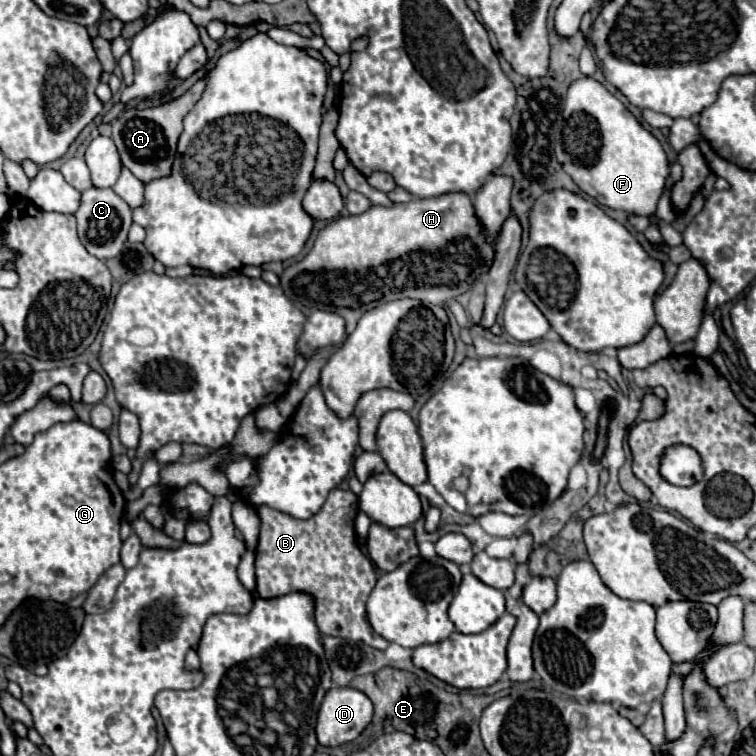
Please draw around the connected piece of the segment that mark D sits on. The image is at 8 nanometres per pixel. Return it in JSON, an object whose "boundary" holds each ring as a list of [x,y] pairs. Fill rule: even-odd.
{"boundary":[[[351,686],[331,688],[319,708],[317,740],[321,746],[341,746],[353,742],[371,722],[371,700]]]}

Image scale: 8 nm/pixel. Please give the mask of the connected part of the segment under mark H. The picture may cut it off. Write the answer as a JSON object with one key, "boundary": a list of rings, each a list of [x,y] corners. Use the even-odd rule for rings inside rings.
{"boundary":[[[445,194],[445,196],[437,196],[437,198],[419,198],[419,200],[411,200],[407,204],[393,204],[391,208],[383,208],[383,206],[371,206],[367,212],[359,214],[359,216],[347,216],[347,218],[337,218],[333,220],[331,224],[327,224],[315,238],[315,244],[311,248],[311,252],[297,264],[289,266],[283,270],[283,274],[279,276],[281,280],[281,288],[283,292],[287,294],[289,300],[293,302],[299,302],[299,304],[305,304],[307,308],[311,310],[323,310],[323,302],[331,302],[331,310],[341,314],[345,320],[347,320],[347,326],[351,326],[355,330],[355,322],[359,322],[359,318],[367,312],[367,310],[373,310],[375,306],[381,306],[385,302],[391,302],[391,300],[399,300],[399,298],[415,298],[415,300],[421,300],[421,302],[427,302],[427,304],[443,304],[451,298],[457,298],[459,294],[467,292],[471,288],[471,284],[475,282],[475,278],[489,270],[491,266],[491,260],[493,260],[493,244],[489,246],[483,236],[481,236],[481,228],[479,228],[479,222],[475,218],[475,212],[473,212],[473,204],[469,200],[467,194]]]}

